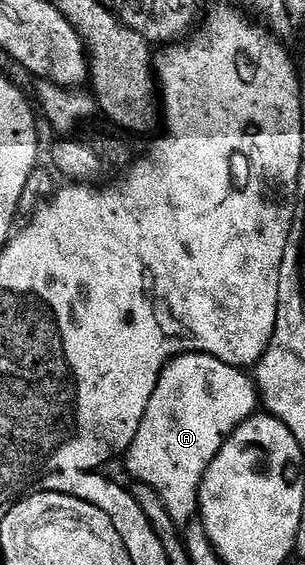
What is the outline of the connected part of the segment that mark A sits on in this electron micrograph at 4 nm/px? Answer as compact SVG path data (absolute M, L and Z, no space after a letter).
M204 352L176 356L161 372L143 422L124 457L125 464L138 483L151 486L161 495L167 514L177 525L188 525L199 512L205 471L225 439L258 408L259 393L248 371L232 368Z

